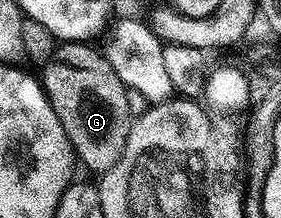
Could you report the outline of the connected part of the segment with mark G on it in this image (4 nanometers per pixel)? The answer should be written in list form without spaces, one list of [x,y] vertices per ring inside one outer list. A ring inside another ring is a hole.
[[[59,42],[54,58],[41,64],[40,82],[48,101],[64,125],[64,133],[74,146],[77,162],[90,171],[101,173],[112,169],[124,153],[132,116],[128,109],[128,88],[116,77],[116,69],[105,54],[89,42]]]

